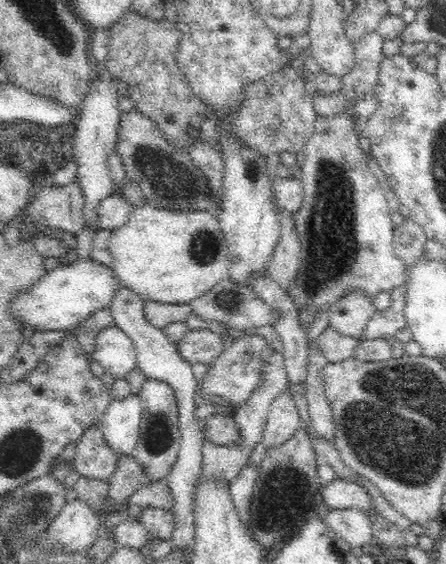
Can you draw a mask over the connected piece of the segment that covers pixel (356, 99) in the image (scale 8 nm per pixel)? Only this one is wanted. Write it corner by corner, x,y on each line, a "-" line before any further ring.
376,31
365,35
353,47
353,68
343,77
341,83
338,83
338,88
342,89
346,96
348,107
342,113
328,119
317,116
312,137
303,151
306,162
299,173
299,181
303,186
303,203
300,210
291,215
301,244
301,263
298,277
291,285
289,295
298,308
309,305
317,312
318,309
324,309
338,301
352,289
361,289
374,298
376,293
390,291
405,281
407,269
396,257
393,247
397,219
388,211
382,187
368,166
369,155
362,152
358,146
359,134
355,129
356,120
360,116
358,109
361,101
373,93
379,82
380,66
382,60
387,57
382,52
383,43
382,36

